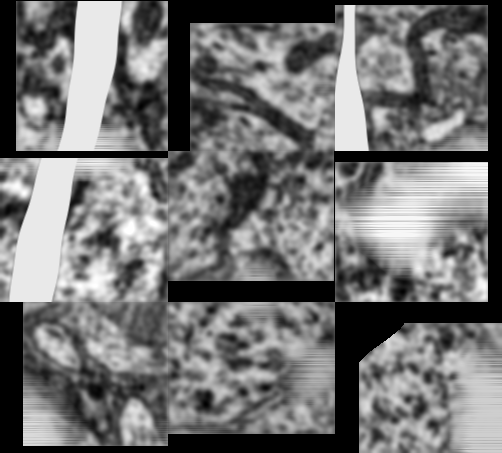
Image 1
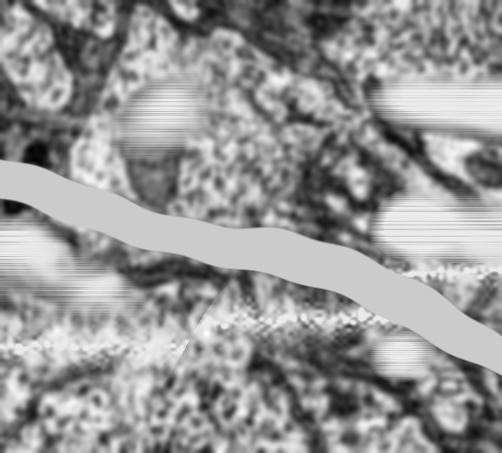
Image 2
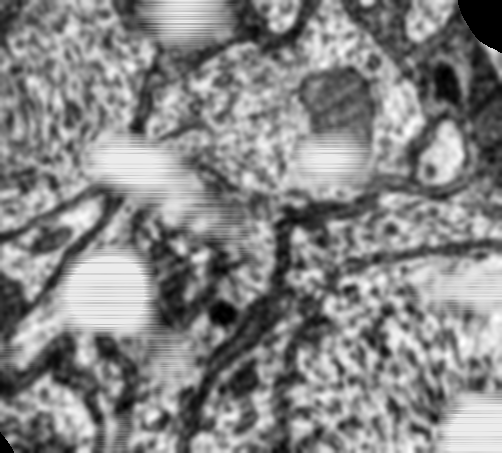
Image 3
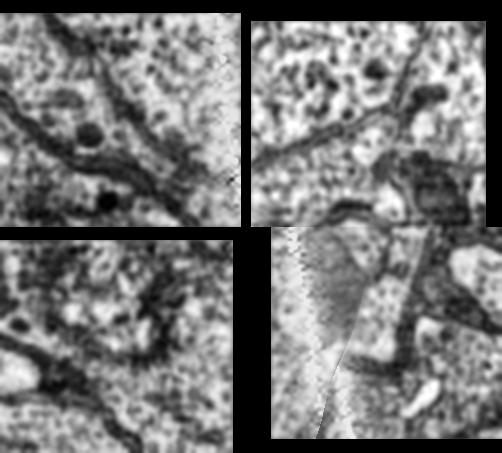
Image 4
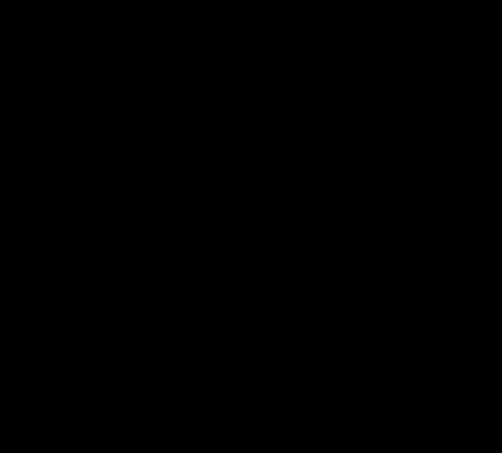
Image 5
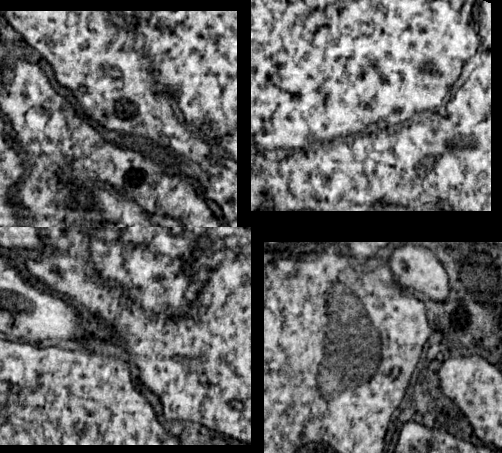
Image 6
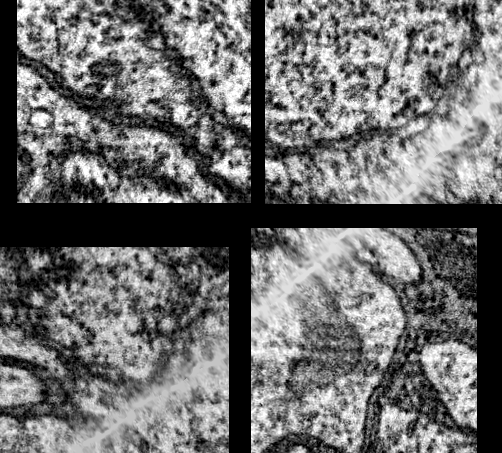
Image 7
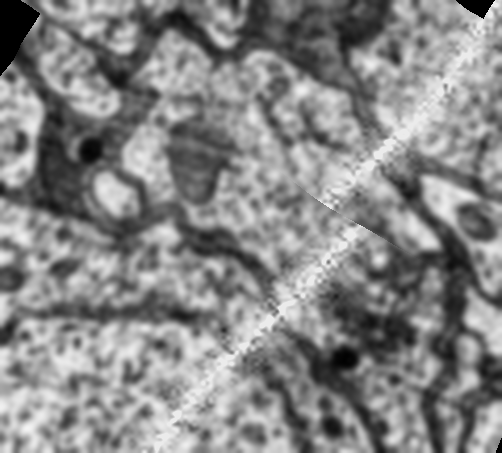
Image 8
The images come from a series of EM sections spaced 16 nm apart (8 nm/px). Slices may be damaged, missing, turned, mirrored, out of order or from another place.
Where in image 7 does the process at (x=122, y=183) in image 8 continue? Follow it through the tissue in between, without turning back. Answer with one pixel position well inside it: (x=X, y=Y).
(x=392, y=258)

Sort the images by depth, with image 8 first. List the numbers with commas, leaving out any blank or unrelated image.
8, 2, 3, 6, 4, 1, 7

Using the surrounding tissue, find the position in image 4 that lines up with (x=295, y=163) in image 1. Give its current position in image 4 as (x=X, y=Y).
(x=184, y=281)

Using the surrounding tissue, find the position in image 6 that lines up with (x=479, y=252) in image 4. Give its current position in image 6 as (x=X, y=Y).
(x=474, y=364)

